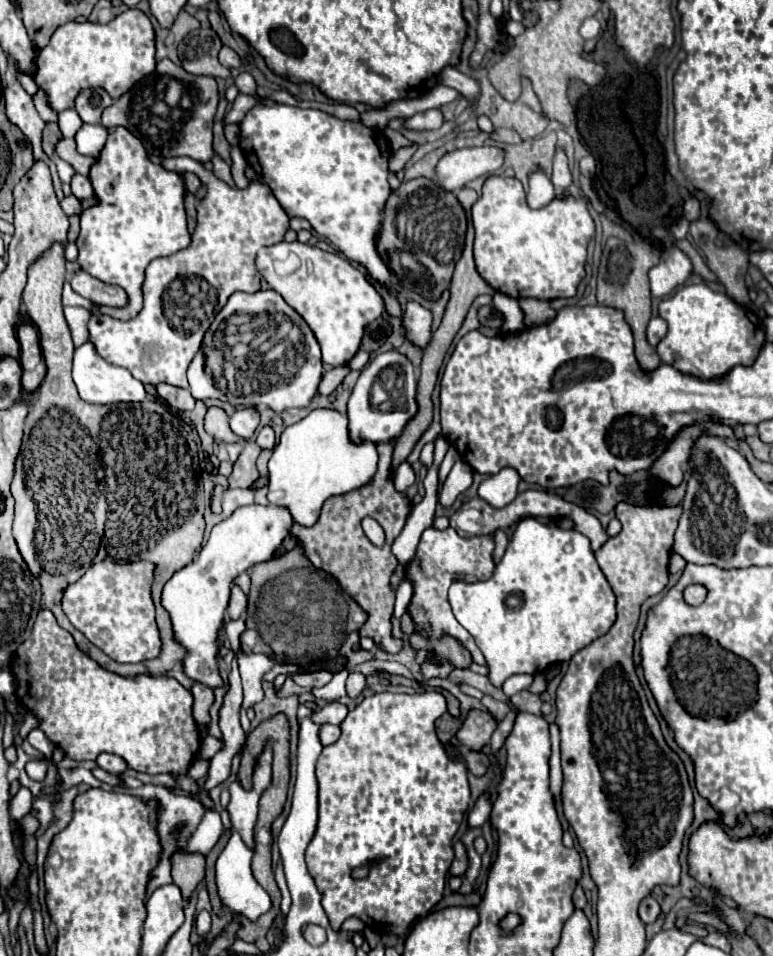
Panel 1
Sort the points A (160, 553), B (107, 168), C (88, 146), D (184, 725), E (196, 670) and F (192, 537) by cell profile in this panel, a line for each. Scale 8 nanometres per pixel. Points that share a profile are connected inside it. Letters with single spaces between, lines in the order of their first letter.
A F
B
C
D
E

